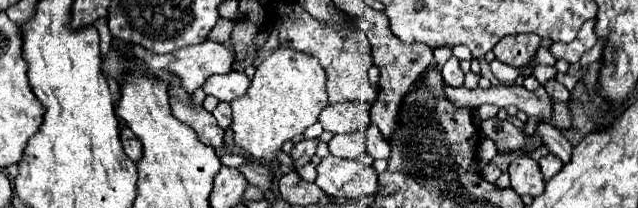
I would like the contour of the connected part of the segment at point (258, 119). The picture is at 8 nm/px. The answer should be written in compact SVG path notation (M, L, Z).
M278 47L256 67L248 91L230 105L234 143L254 159L276 161L276 151L280 151L282 143L302 135L328 105L326 73L314 55Z

